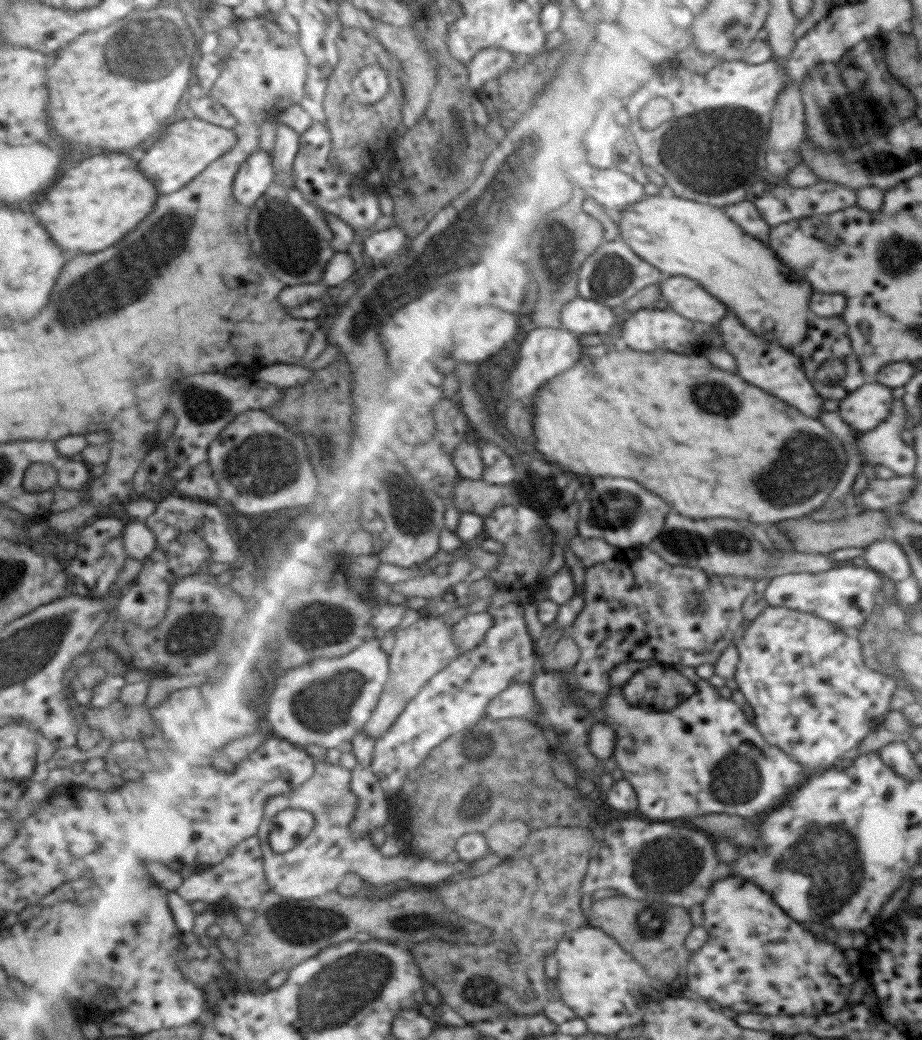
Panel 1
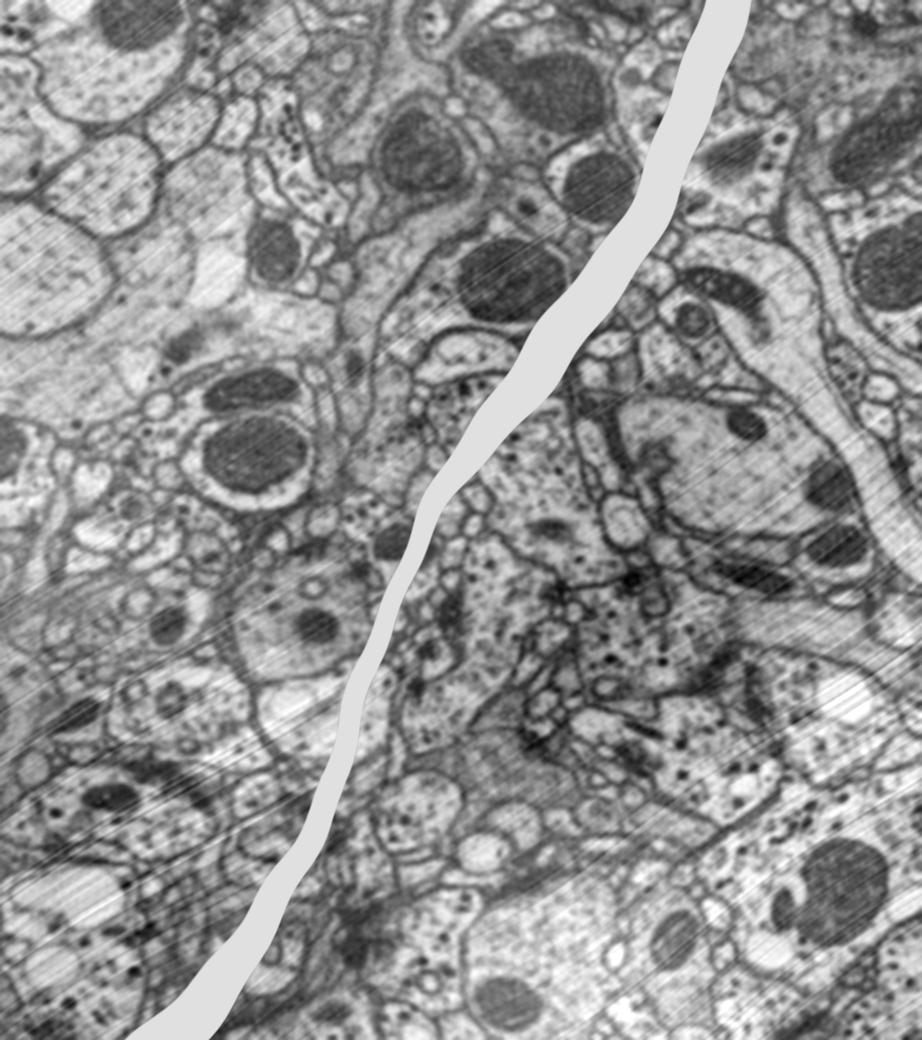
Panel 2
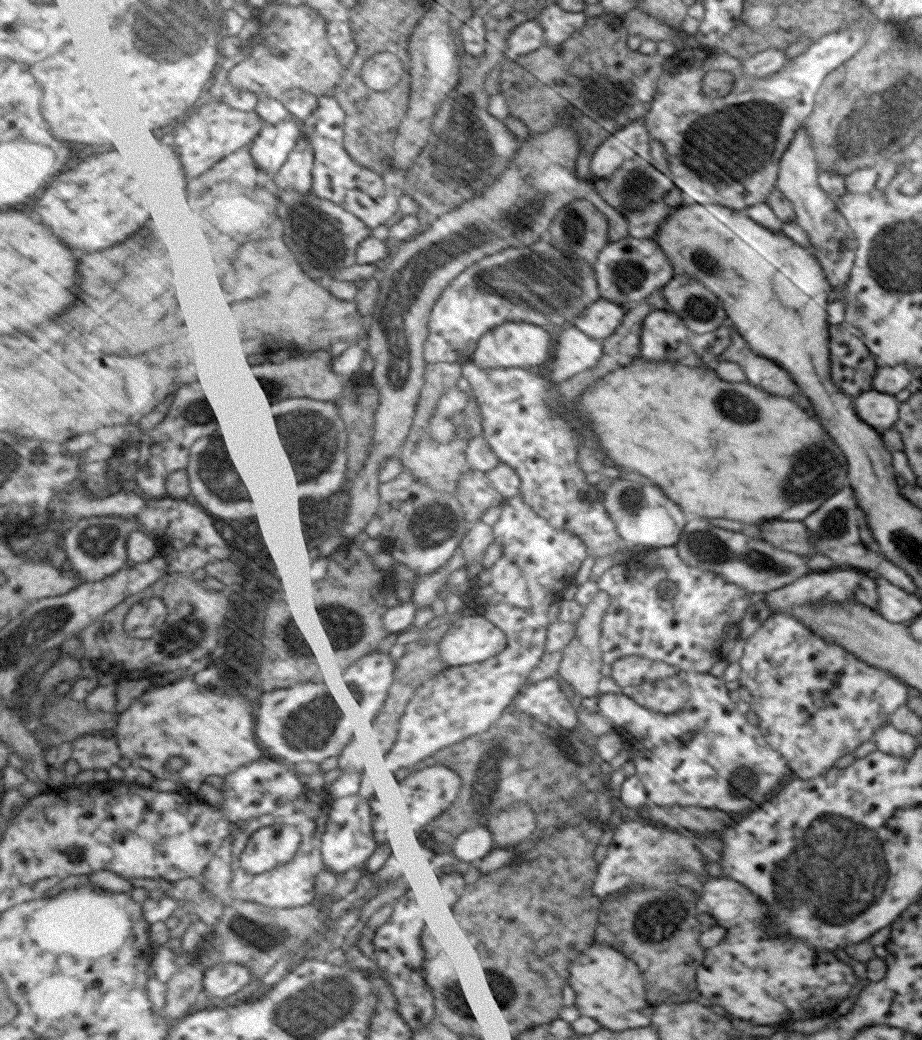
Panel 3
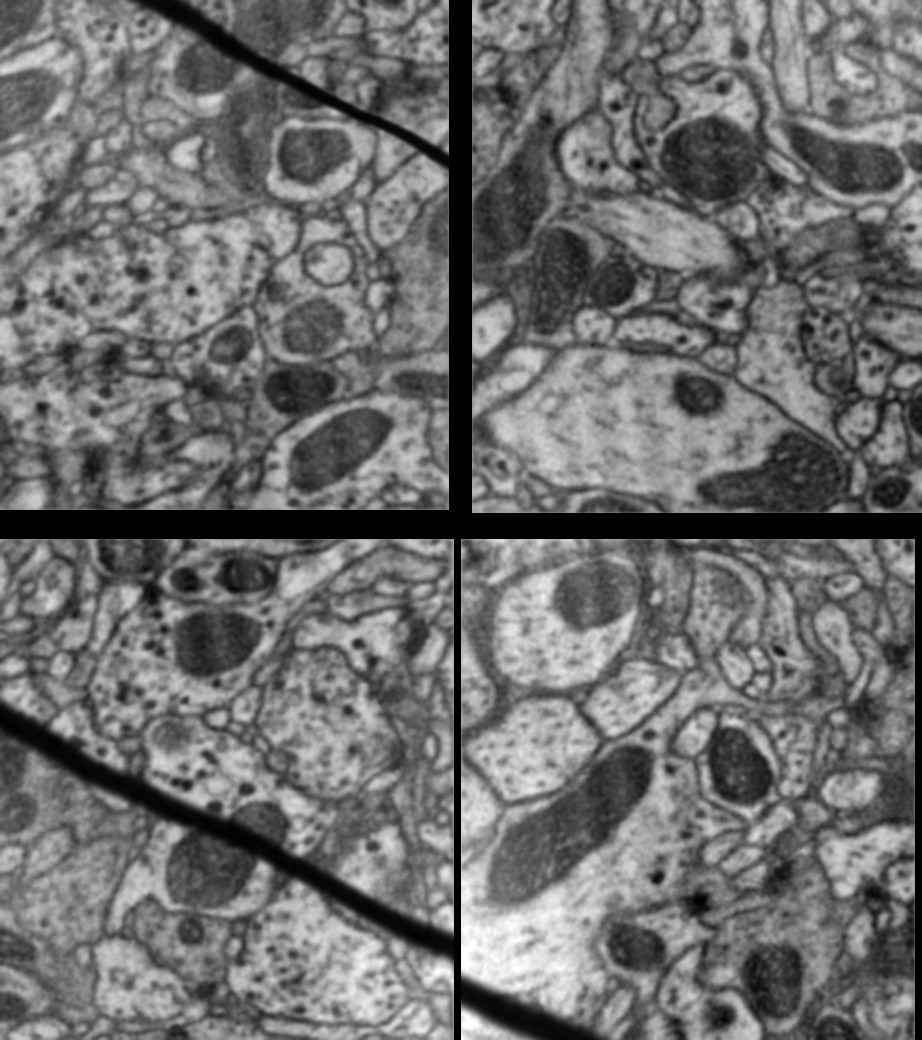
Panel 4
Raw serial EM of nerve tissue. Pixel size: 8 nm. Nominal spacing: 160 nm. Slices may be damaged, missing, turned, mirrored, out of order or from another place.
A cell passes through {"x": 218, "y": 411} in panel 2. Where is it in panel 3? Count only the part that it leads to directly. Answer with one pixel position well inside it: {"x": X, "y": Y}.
{"x": 199, "y": 410}

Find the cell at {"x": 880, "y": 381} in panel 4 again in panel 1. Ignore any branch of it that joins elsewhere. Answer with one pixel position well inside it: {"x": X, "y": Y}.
{"x": 892, "y": 266}

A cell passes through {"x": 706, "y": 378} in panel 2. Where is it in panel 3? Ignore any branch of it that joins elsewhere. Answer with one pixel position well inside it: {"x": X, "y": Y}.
{"x": 760, "y": 371}

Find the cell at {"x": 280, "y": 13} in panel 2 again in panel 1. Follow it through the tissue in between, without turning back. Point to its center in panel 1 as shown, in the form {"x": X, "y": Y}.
{"x": 185, "y": 295}

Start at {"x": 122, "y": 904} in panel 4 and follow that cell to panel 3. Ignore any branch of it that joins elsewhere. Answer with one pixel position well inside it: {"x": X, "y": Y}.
{"x": 639, "y": 854}

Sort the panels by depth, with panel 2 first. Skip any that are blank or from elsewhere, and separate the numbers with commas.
2, 3, 1, 4

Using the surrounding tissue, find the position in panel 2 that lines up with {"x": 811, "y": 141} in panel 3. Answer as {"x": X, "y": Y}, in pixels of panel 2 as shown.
{"x": 808, "y": 159}

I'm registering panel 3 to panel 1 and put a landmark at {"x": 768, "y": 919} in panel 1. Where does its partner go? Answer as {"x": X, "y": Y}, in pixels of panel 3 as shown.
{"x": 783, "y": 919}

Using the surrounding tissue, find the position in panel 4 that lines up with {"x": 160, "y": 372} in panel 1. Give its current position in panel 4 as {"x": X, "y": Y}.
{"x": 603, "y": 931}

